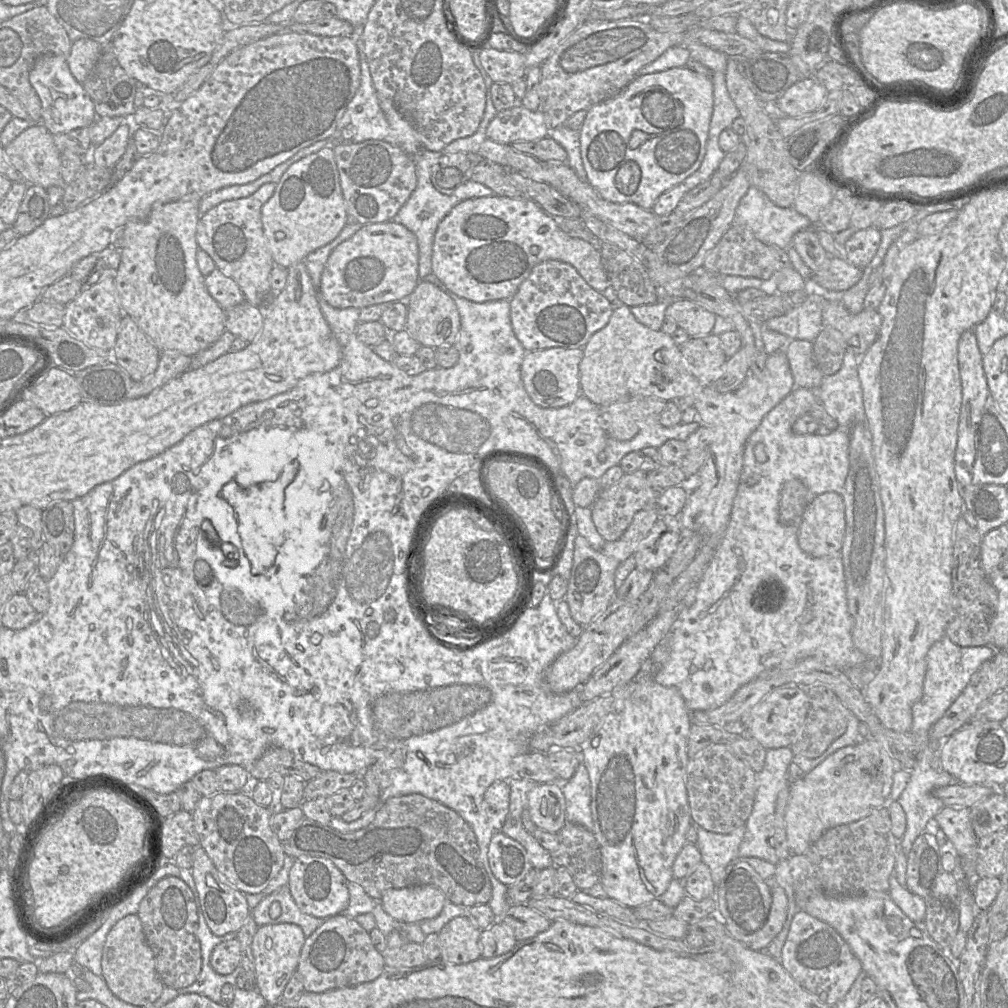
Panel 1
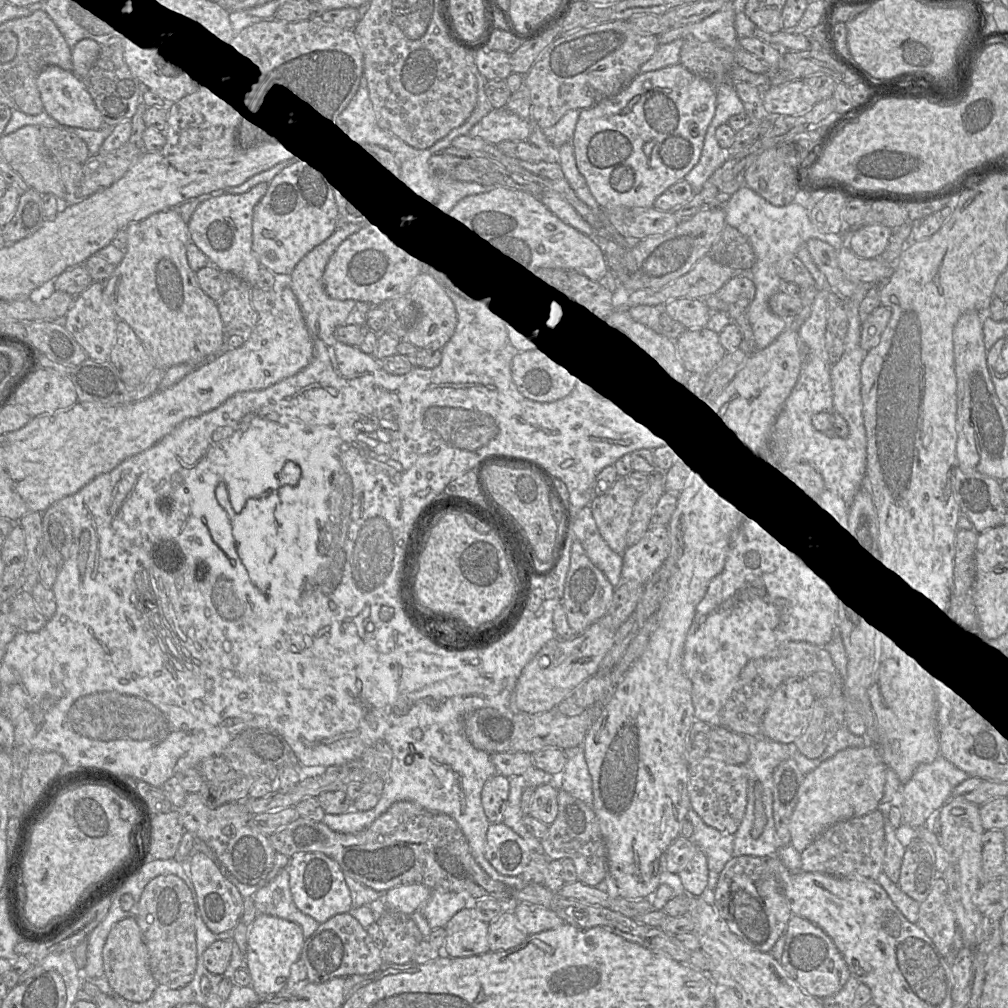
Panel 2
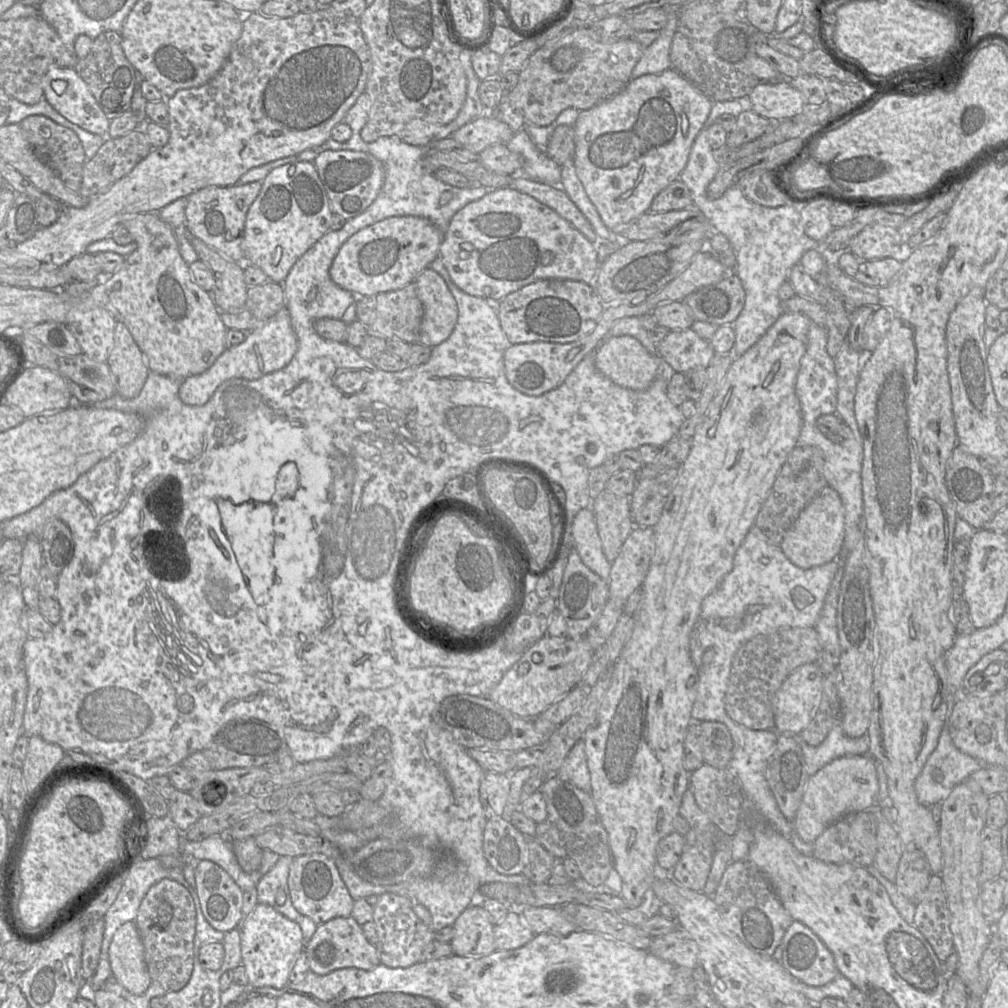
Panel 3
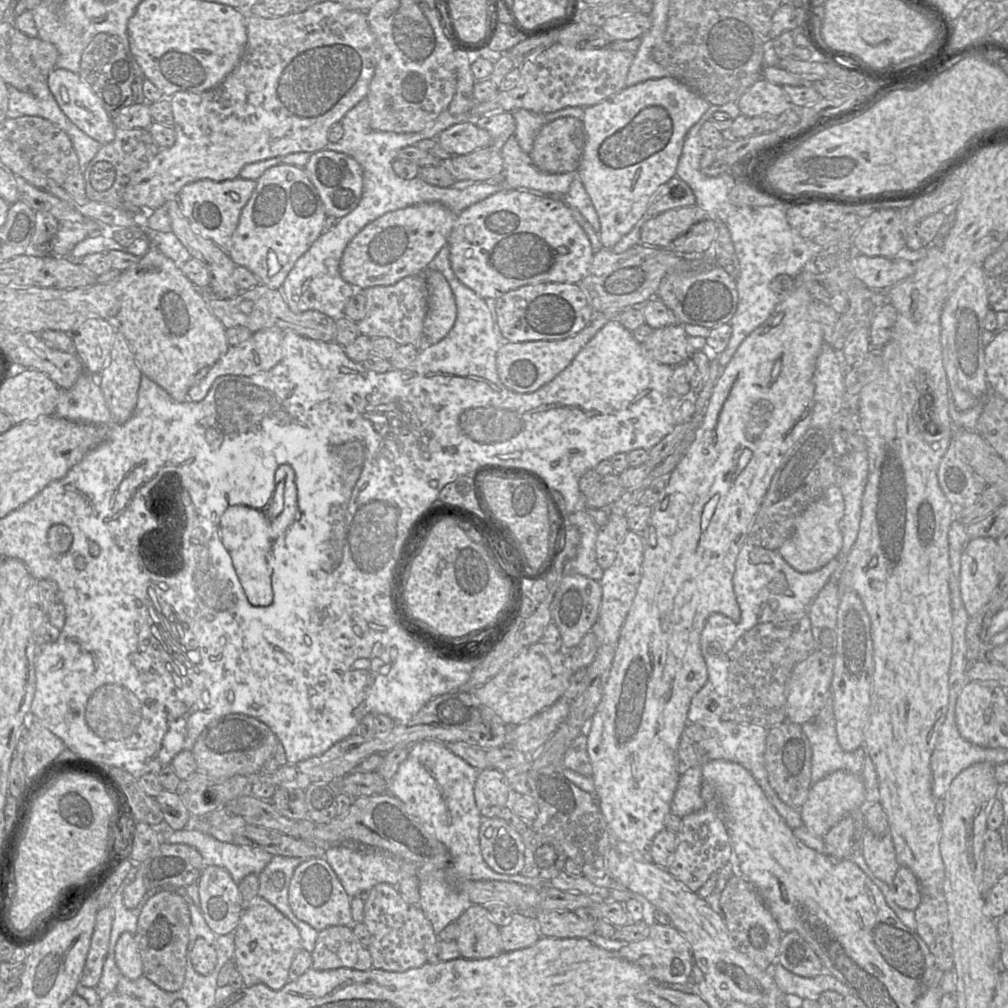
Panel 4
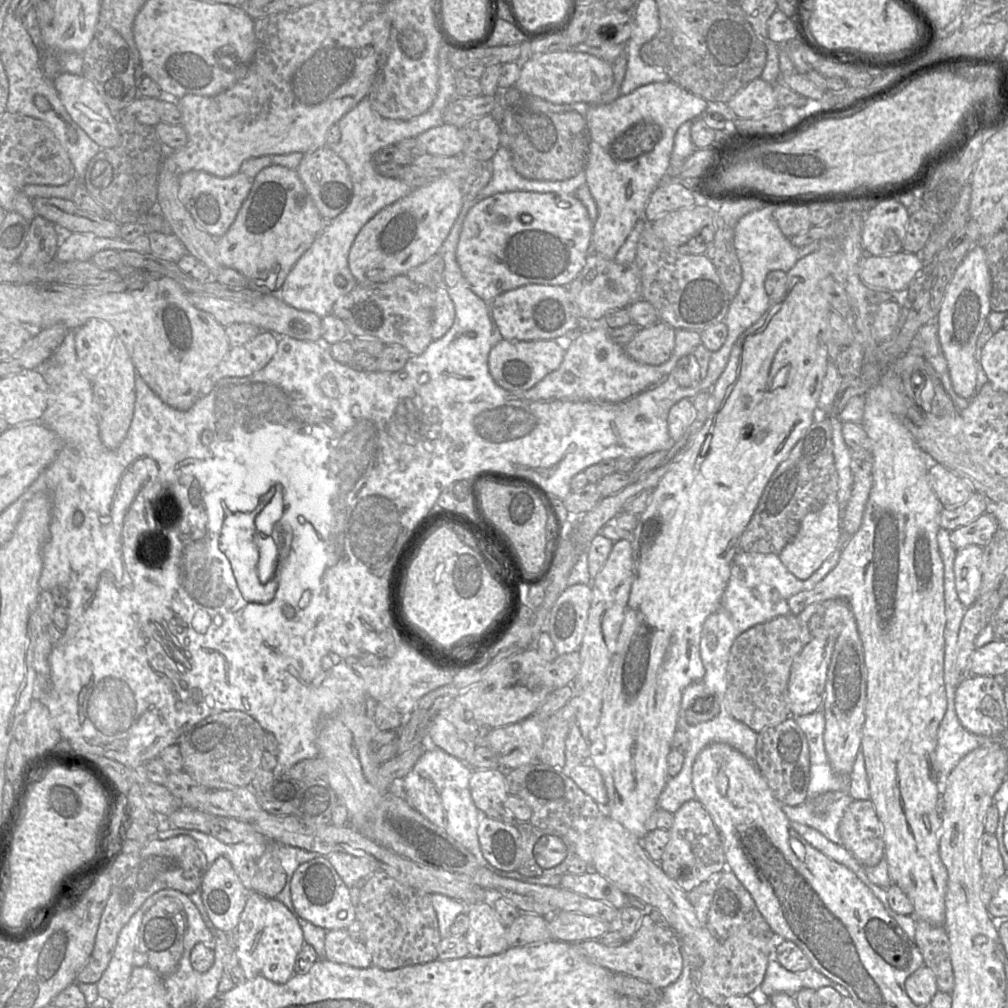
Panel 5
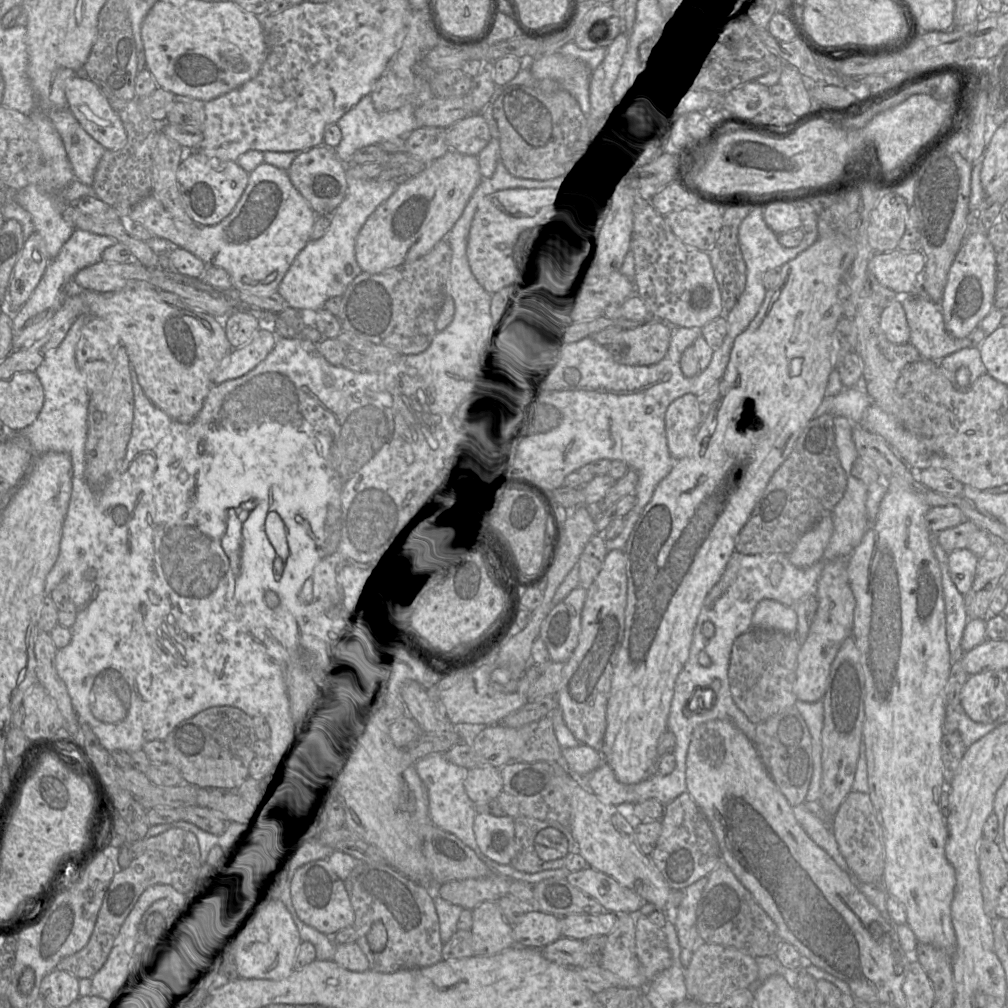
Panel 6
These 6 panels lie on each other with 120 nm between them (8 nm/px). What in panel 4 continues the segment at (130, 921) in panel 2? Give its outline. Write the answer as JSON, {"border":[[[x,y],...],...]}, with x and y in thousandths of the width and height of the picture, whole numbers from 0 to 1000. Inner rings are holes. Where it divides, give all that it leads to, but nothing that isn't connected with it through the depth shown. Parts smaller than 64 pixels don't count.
{"border":[[[122,925],[114,938],[114,954],[120,966],[129,972],[135,972],[142,967],[141,950],[134,927]]]}

